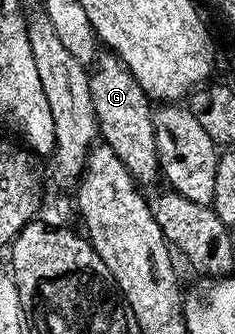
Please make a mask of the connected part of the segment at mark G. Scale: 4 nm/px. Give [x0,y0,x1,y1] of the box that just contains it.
[88,53,162,184]

